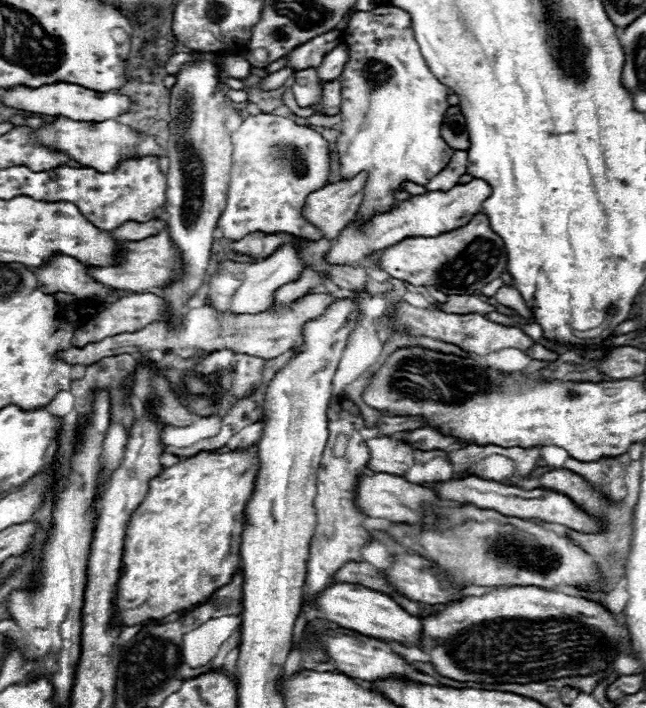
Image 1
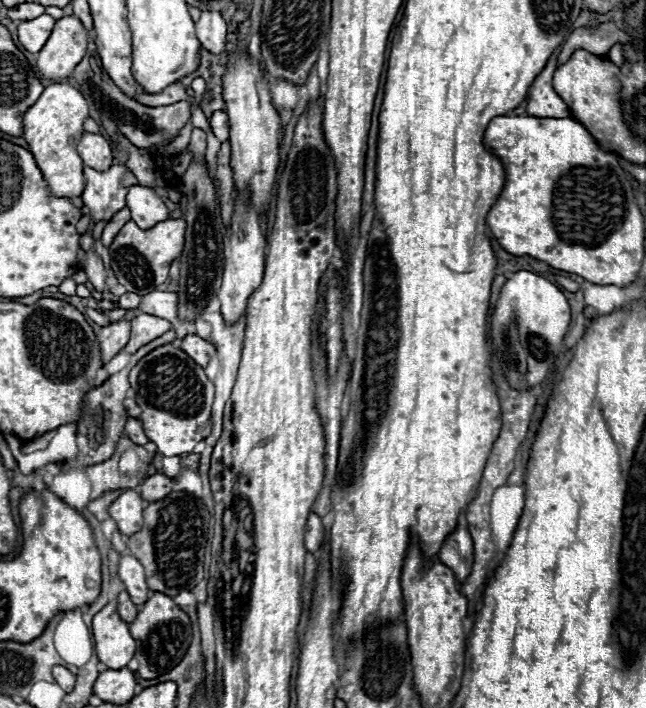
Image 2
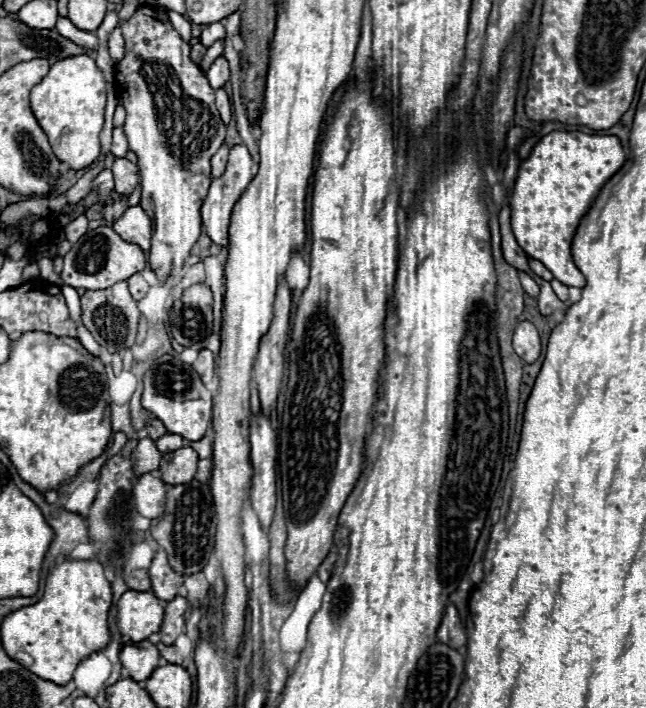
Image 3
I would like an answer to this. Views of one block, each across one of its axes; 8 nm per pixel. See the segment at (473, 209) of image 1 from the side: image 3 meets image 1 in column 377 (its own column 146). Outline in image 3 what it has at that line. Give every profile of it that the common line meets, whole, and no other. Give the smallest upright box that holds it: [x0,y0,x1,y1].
[112,206,152,252]

